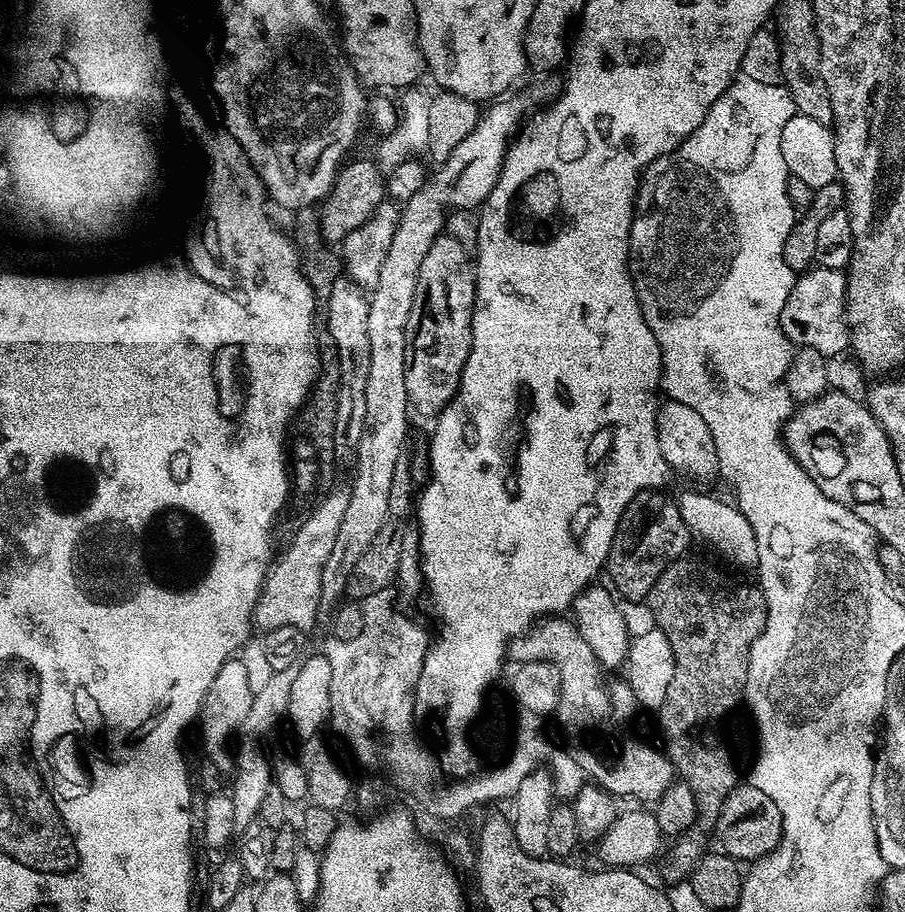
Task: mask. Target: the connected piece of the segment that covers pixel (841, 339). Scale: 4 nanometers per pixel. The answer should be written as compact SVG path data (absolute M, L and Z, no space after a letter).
M812 266L801 271L792 283L786 306L780 315L780 328L793 345L818 350L825 358L836 358L849 347L846 323L846 276L839 268Z

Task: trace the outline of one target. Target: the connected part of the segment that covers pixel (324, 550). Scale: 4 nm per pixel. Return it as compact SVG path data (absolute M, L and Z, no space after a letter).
M313 510L307 515L280 562L278 560L265 577L253 612L255 627L257 624L267 634L280 628L302 630L311 626L320 604L322 605L323 571L331 551L334 550L340 526L341 524L336 524L336 520L332 520L332 516L320 516Z

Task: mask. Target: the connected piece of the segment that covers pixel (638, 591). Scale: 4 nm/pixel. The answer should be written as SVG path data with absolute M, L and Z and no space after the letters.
M660 490L639 492L626 506L614 534L612 549L608 555L606 576L628 599L628 602L647 601L654 582L675 560L681 559L688 548L690 533L688 523L680 513L679 503Z

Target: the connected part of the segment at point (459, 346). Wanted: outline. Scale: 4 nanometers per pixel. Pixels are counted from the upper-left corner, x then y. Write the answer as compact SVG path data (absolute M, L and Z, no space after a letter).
M441 234L439 238L434 242L434 246L430 246L430 250L426 254L425 261L422 262L422 270L418 274L418 290L414 294L414 306L410 310L410 322L408 323L408 349L406 350L406 390L408 391L408 403L410 405L411 411L413 413L416 412L420 416L429 416L429 418L435 418L439 416L440 412L443 411L444 407L450 403L450 401L456 399L456 392L460 388L460 379L462 378L462 372L464 367L466 366L466 358L470 354L470 350L472 349L472 310L476 307L476 269L474 267L473 257L470 255L468 257L468 252L464 249L464 244L460 240L455 240L454 237L448 236L449 234Z

